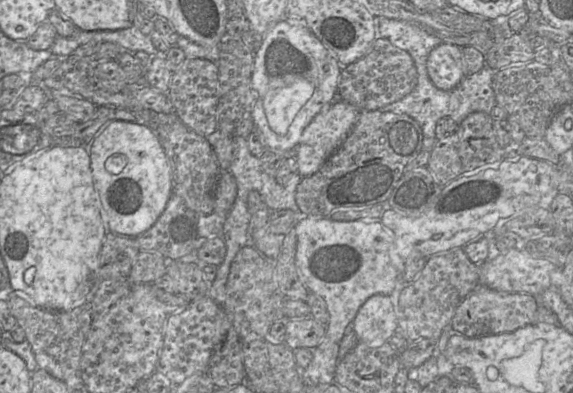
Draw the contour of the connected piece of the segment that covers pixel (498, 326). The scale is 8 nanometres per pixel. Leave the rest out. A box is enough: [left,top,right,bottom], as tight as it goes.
[451,285,538,338]

